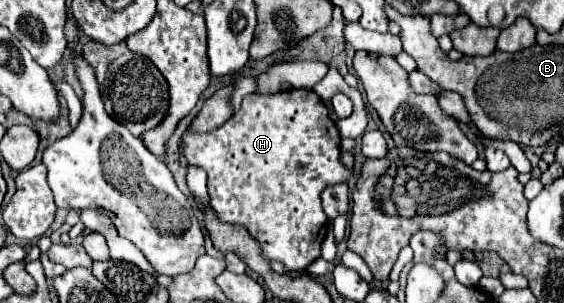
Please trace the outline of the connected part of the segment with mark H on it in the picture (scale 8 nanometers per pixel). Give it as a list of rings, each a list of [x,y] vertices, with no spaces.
[[[283,90],[271,96],[263,96],[263,94],[249,94],[243,98],[241,110],[237,114],[233,114],[221,128],[217,128],[215,132],[209,134],[201,134],[201,136],[187,136],[189,140],[185,140],[185,156],[189,160],[189,164],[199,166],[207,172],[207,186],[209,186],[209,194],[211,194],[211,206],[217,214],[217,218],[221,218],[221,222],[229,222],[229,224],[241,224],[249,230],[249,234],[253,238],[257,238],[257,244],[261,246],[261,254],[265,254],[267,260],[275,260],[281,262],[287,270],[295,270],[301,272],[305,270],[313,260],[319,258],[319,248],[321,242],[327,234],[327,216],[321,208],[321,198],[319,194],[329,186],[329,184],[341,184],[341,182],[349,182],[349,178],[353,176],[353,170],[345,168],[341,164],[339,158],[339,130],[335,126],[335,122],[329,118],[329,112],[323,104],[323,100],[313,92],[313,90]]]

